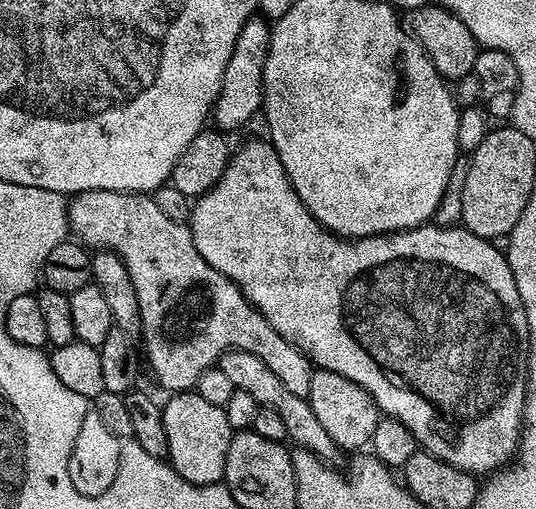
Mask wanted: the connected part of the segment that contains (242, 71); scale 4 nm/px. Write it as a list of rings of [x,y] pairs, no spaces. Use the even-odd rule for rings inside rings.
[[[263,18],[247,20],[234,42],[226,74],[222,74],[220,94],[214,105],[215,127],[220,130],[240,128],[252,115],[261,111],[264,102],[264,63],[268,57],[268,43],[272,37],[269,21]]]

